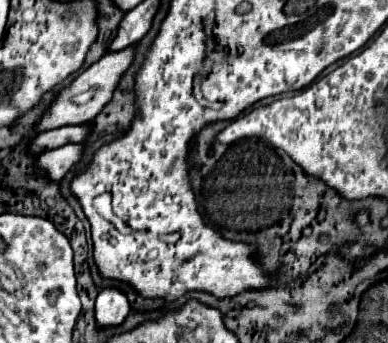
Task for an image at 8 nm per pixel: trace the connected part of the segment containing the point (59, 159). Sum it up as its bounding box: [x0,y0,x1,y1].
[39,144,83,180]

